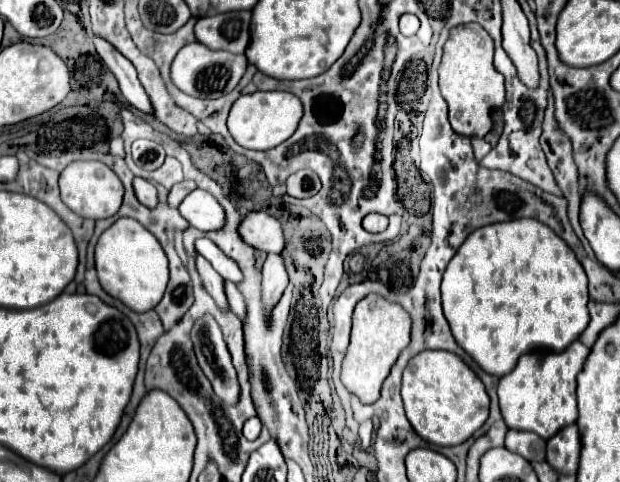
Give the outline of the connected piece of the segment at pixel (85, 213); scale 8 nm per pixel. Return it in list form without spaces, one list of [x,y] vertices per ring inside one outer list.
[[[81,160],[71,162],[59,176],[59,188],[61,188],[61,200],[79,216],[83,218],[109,218],[121,208],[123,200],[123,184],[117,178],[117,174],[99,160]]]

